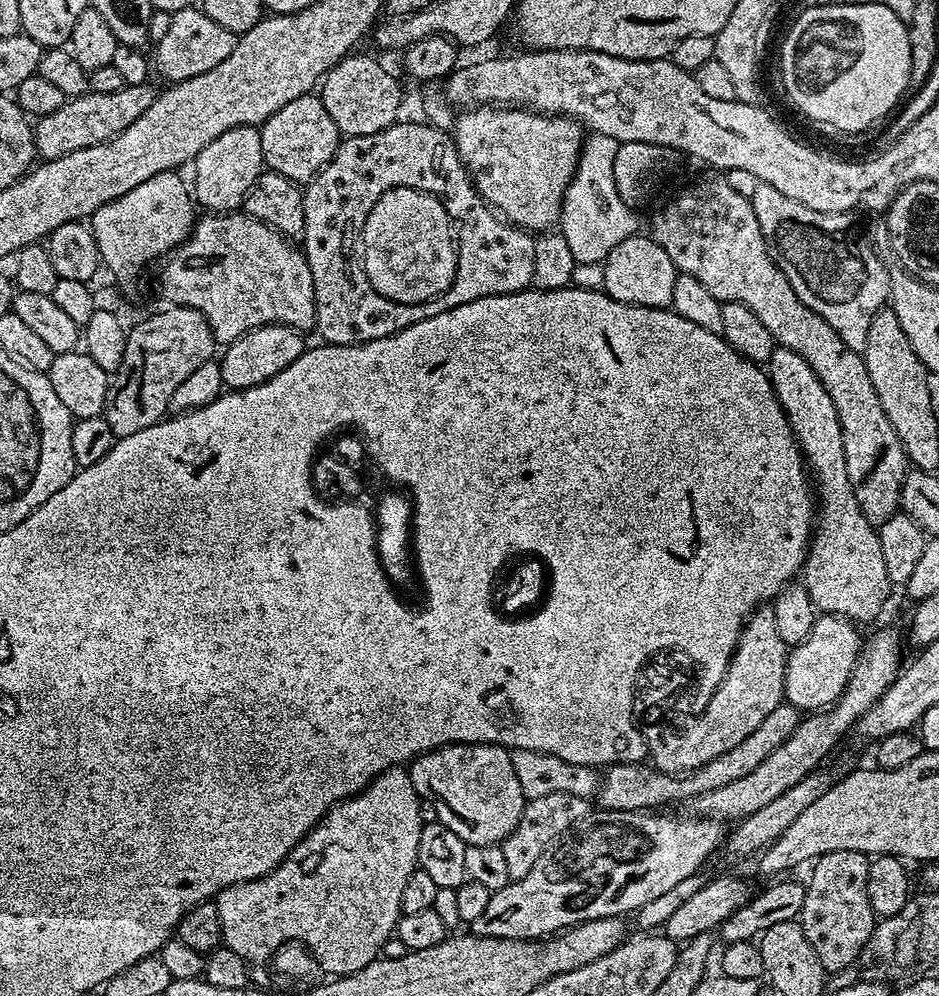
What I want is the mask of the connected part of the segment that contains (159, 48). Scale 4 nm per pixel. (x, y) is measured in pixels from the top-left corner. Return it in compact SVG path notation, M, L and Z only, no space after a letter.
M193 6L178 10L172 13L172 21L170 22L170 27L166 29L166 34L162 34L162 38L155 41L155 71L157 68L172 84L177 84L190 78L198 78L198 74L206 74L206 70L214 70L214 66L218 66L218 62L223 62L229 57L230 52L235 48L237 37L237 33L226 30L226 26L218 26L218 22L214 22L214 18L210 18L199 7Z

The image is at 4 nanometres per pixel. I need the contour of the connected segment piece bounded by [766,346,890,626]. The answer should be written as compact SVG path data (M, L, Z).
M773 347L772 356L766 361L766 371L771 379L772 389L776 391L780 409L792 428L792 436L800 446L800 455L804 458L815 495L818 497L818 515L814 520L814 531L802 569L804 589L810 594L812 605L821 613L841 616L844 620L864 626L867 620L874 619L883 610L884 603L888 600L890 585L886 562L882 562L879 531L862 514L854 498L850 478L846 474L846 454L842 442L842 426L838 422L838 410L834 410L834 402L830 402L830 394L826 394L826 386L822 386L822 382L814 374L810 362L794 354L794 350Z

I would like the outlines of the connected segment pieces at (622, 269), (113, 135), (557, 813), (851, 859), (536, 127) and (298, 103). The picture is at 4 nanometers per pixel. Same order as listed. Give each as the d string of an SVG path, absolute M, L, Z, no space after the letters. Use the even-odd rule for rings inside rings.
M637 234L618 242L614 250L603 260L606 282L604 291L610 298L623 304L633 304L643 308L671 309L674 298L674 282L678 275L674 262L670 262L670 254L658 246L651 235Z
M151 83L142 86L126 86L122 90L114 90L114 94L98 94L94 91L87 91L82 96L73 96L65 103L64 107L54 110L54 114L39 117L34 124L34 135L36 138L36 151L41 161L57 160L74 150L82 150L86 146L95 146L104 140L114 140L123 137L124 131L129 131L146 110L155 102L158 95L157 89L152 89Z
M546 794L542 798L534 798L525 803L518 826L514 826L512 833L500 844L512 881L526 878L526 874L534 870L534 862L542 858L544 851L589 815L588 804L589 801L585 797L574 794Z
M827 852L824 856L817 856L814 863L811 865L812 877L806 880L806 887L804 889L804 905L800 911L798 922L802 926L802 930L806 934L806 938L810 942L810 946L814 946L814 954L818 954L818 962L822 962L825 973L832 974L832 972L844 972L848 967L855 965L859 956L862 954L863 947L866 945L867 939L870 938L872 931L876 929L878 917L873 912L870 906L870 898L866 894L866 878L868 877L868 866L870 860L863 852Z
M472 106L461 112L464 113L457 118L456 132L454 131L456 149L462 158L471 183L475 184L477 192L484 197L484 203L495 209L507 223L515 224L517 228L525 229L533 234L543 234L555 229L560 223L560 211L564 205L564 195L568 189L568 183L576 173L576 167L580 161L580 150L583 148L586 139L585 129L577 121L567 116L549 116L519 106Z
M309 94L286 102L260 128L262 154L269 169L297 182L307 182L332 161L336 147L340 145L342 134L336 129L334 118L326 114L319 95Z

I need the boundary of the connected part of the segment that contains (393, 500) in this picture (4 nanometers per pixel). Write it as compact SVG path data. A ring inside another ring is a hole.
M396 480L400 484L400 492L380 492L380 500L376 500L376 512L364 512L368 516L368 528L372 528L372 556L376 556L376 568L380 568L380 576L384 576L384 584L392 588L392 596L404 604L404 608L420 608L424 604L424 596L428 596L428 584L424 584L424 568L420 568L420 508L416 508L416 488L408 484L408 492L404 492L404 480Z

